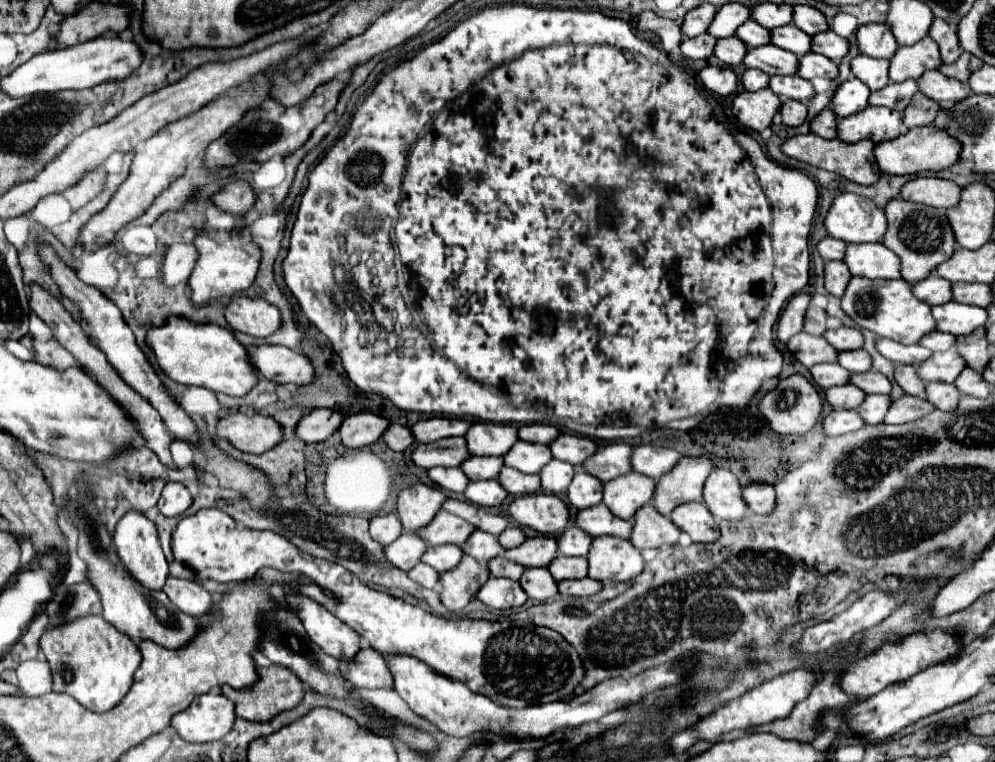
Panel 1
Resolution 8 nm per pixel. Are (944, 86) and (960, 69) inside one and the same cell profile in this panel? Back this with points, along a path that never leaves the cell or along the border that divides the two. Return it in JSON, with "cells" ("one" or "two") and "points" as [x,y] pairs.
{"cells":"two","points":[[938,70],[941,71],[941,73],[947,75],[947,77],[952,77],[963,82]]}

